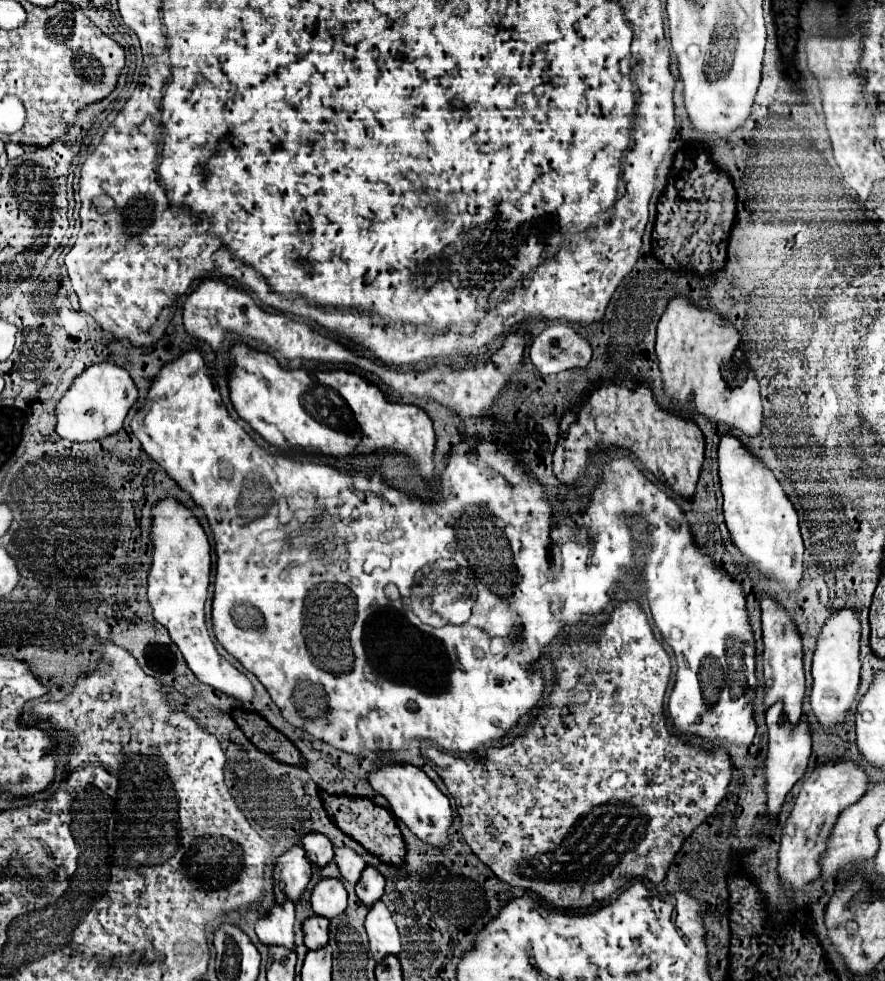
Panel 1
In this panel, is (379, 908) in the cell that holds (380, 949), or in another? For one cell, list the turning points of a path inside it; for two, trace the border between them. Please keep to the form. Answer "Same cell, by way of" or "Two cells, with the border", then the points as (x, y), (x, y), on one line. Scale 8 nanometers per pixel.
Same cell, by way of (375, 929)

